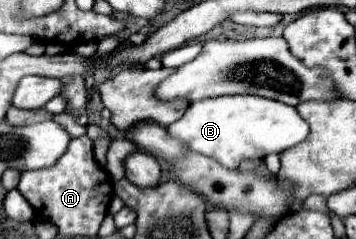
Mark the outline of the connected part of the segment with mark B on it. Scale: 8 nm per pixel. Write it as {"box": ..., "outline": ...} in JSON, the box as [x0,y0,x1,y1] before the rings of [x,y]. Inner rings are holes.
{"box":[166,96,308,170],"outline":[[[220,96],[198,100],[166,130],[172,138],[184,142],[188,150],[210,156],[230,170],[236,170],[244,160],[262,160],[268,154],[280,154],[308,136],[308,124],[300,118],[294,106],[262,96]]]}

